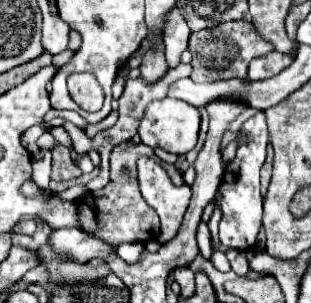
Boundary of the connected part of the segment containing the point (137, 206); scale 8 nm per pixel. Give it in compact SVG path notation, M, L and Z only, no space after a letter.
M133 142L117 144L111 152L111 180L109 180L109 186L105 186L105 190L87 192L77 202L79 204L79 216L81 216L81 230L85 230L89 234L97 234L101 240L105 240L109 246L113 246L113 250L117 250L117 246L123 244L123 242L143 242L145 244L149 240L157 240L157 236L159 236L159 216L143 200L143 196L139 192L139 184L137 184L135 162L137 162L139 156L149 156L149 158L157 160L167 170L169 178L177 186L183 184L181 172L173 164L167 164L167 162L159 160L149 146L133 144Z

